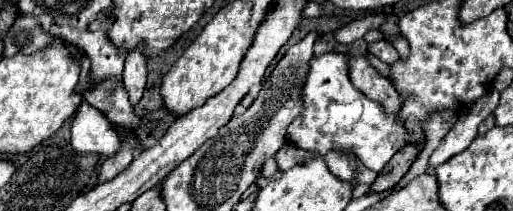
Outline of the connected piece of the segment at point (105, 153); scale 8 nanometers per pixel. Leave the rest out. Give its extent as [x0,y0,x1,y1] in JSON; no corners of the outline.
[72,101,120,157]

